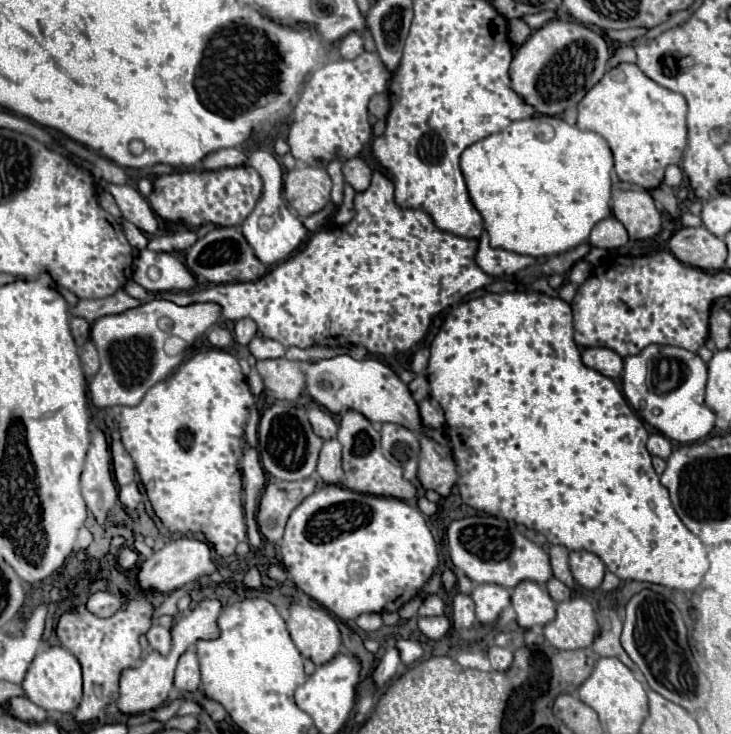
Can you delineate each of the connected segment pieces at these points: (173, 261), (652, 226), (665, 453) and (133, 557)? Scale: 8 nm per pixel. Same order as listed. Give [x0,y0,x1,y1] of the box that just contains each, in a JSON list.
[[134,248,196,292],[612,186,662,242],[646,434,672,460],[118,548,138,570]]

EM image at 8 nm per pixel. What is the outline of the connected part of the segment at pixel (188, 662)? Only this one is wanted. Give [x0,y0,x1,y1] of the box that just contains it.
[174,650,200,692]

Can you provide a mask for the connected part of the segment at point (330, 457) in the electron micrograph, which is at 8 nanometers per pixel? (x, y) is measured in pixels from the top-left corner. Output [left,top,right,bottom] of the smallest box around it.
[318,440,342,484]

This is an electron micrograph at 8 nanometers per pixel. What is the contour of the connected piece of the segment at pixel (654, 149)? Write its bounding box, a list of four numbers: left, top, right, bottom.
[578,64,686,190]

